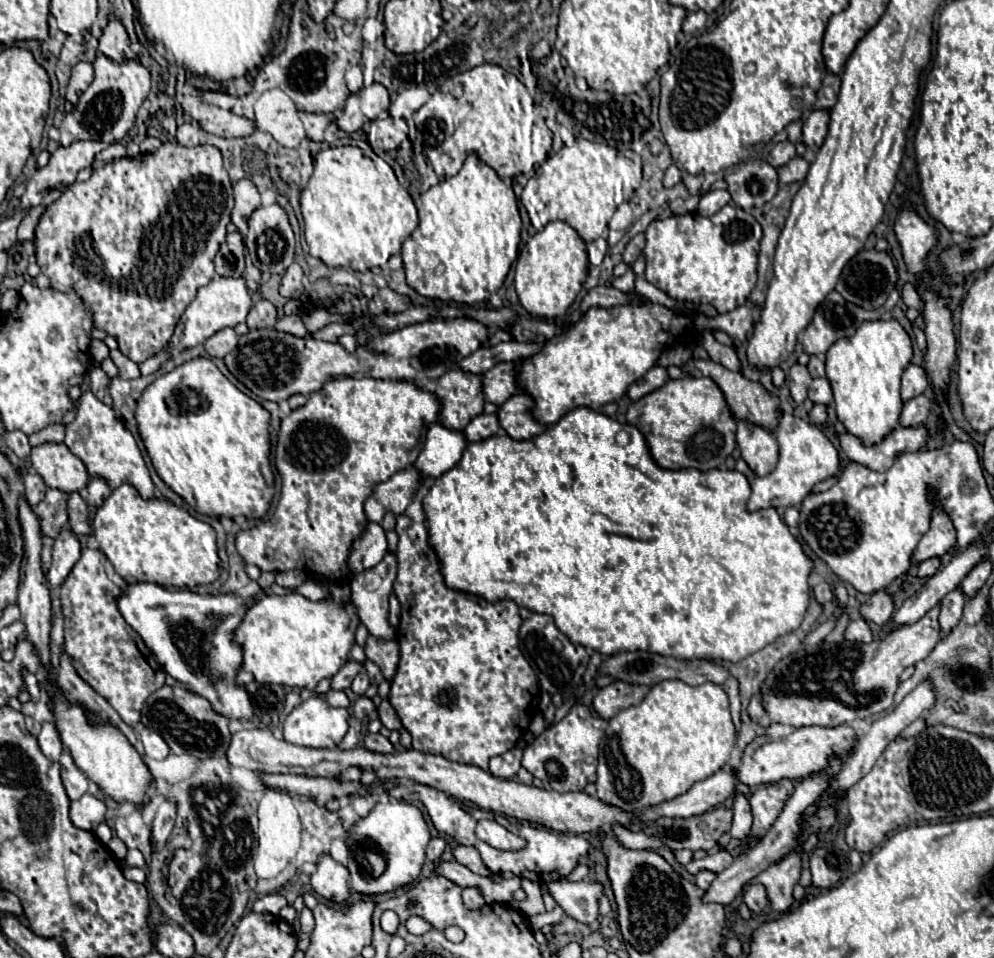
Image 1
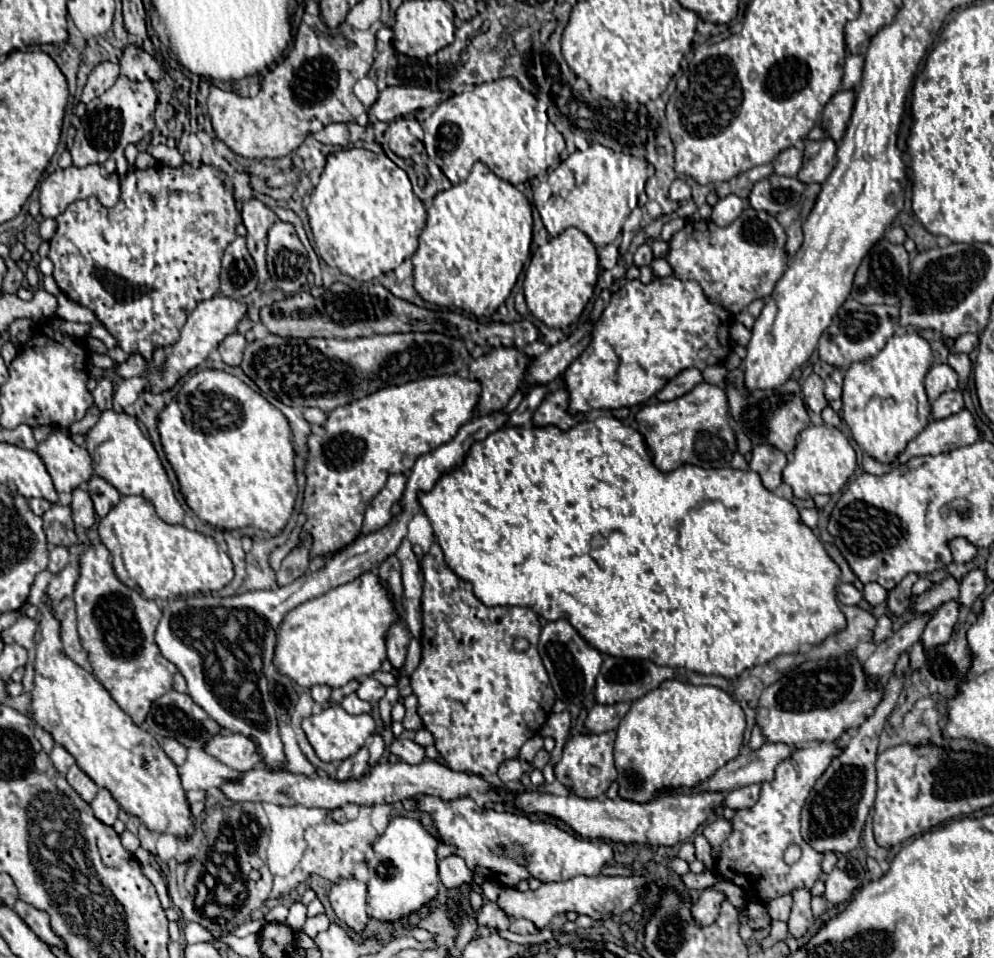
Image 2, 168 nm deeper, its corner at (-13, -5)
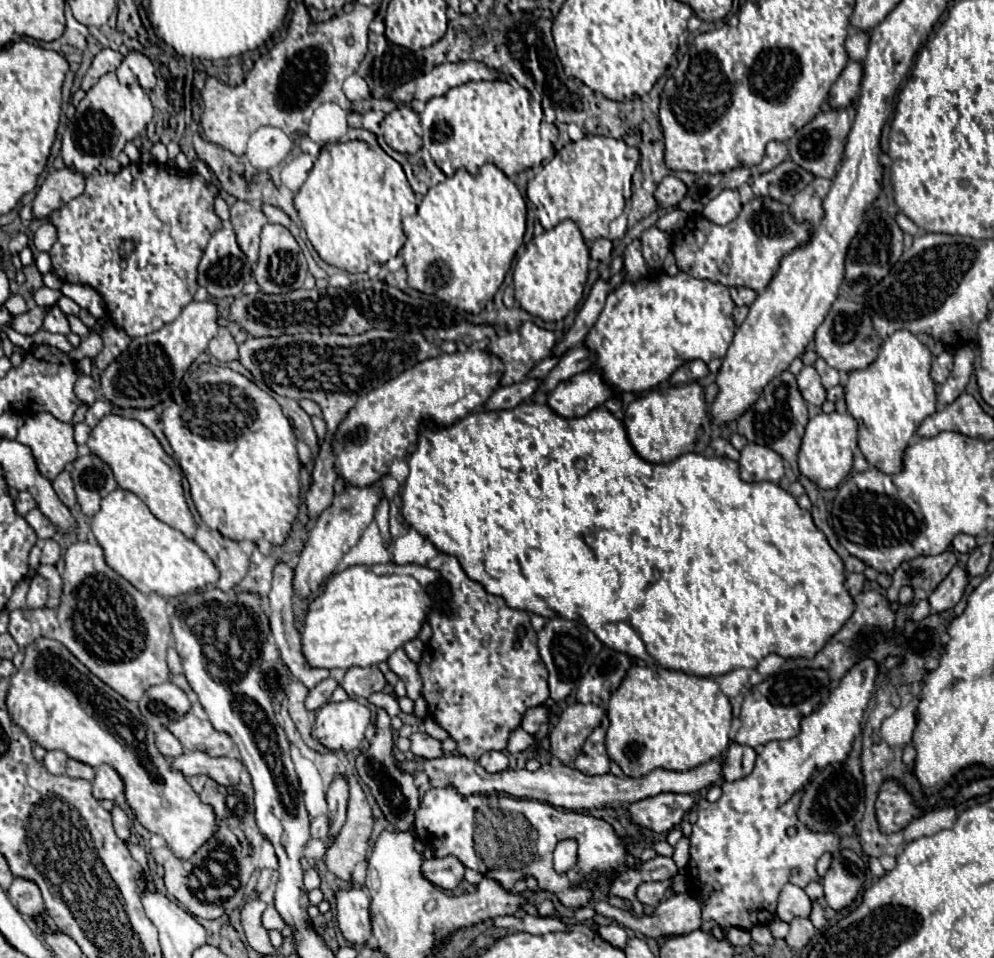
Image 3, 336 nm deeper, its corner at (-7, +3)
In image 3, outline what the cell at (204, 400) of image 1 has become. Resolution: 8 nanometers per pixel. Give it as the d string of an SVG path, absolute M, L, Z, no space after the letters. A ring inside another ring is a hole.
M209 363L199 365L199 369L183 383L187 387L187 409L183 417L178 405L170 405L162 413L161 421L175 451L175 459L191 485L191 499L201 519L231 541L265 539L271 545L283 545L299 515L301 503L301 463L295 449L297 437L289 419L269 393L261 391L253 381L227 367L215 367Z

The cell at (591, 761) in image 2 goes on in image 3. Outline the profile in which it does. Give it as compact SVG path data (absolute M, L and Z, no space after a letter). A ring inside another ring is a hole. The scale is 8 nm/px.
M603 719L603 725L599 725L585 741L583 753L573 761L573 767L587 775L605 775L609 773L609 755L605 751L605 731L607 731L607 719Z

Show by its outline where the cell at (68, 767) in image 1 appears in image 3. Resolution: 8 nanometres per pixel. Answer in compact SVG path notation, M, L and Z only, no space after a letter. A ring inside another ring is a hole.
M67 759L67 775L73 779L87 779L91 781L95 777L95 769L87 763L75 761L75 759Z

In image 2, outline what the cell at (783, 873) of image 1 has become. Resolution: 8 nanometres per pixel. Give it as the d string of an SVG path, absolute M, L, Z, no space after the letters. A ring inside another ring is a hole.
M797 887L791 891L793 897L793 907L791 907L791 915L789 915L789 933L793 937L801 937L811 921L813 921L813 913L811 913L811 893L807 887Z

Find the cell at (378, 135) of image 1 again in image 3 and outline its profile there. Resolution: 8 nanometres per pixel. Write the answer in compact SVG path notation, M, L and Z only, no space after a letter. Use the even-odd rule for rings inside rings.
M399 105L382 122L384 139L395 151L414 154L422 145L413 125L419 125L419 116L408 105Z

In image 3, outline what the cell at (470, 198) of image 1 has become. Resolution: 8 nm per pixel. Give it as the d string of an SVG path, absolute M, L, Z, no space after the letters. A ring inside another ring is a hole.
M487 163L475 175L457 171L453 177L447 177L443 183L431 187L417 213L403 219L403 233L407 237L403 245L403 259L409 287L427 295L435 295L447 303L457 305L459 309L465 309L467 313L477 315L485 303L493 299L499 285L503 283L515 251L523 243L526 217L526 203L519 189L501 169Z

